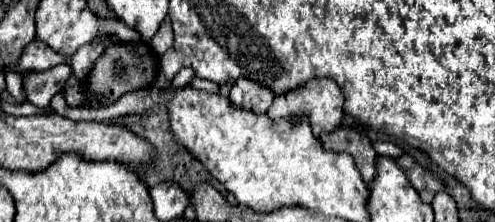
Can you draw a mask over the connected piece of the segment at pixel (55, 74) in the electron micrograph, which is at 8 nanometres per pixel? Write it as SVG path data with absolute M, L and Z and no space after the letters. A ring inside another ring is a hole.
M56 65L48 71L30 71L24 79L24 97L34 107L48 107L52 97L60 93L72 75L70 65Z

